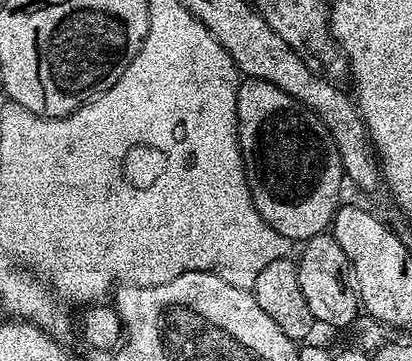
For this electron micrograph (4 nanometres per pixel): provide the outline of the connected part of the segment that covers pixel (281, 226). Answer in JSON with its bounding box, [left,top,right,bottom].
[236,78,346,244]

